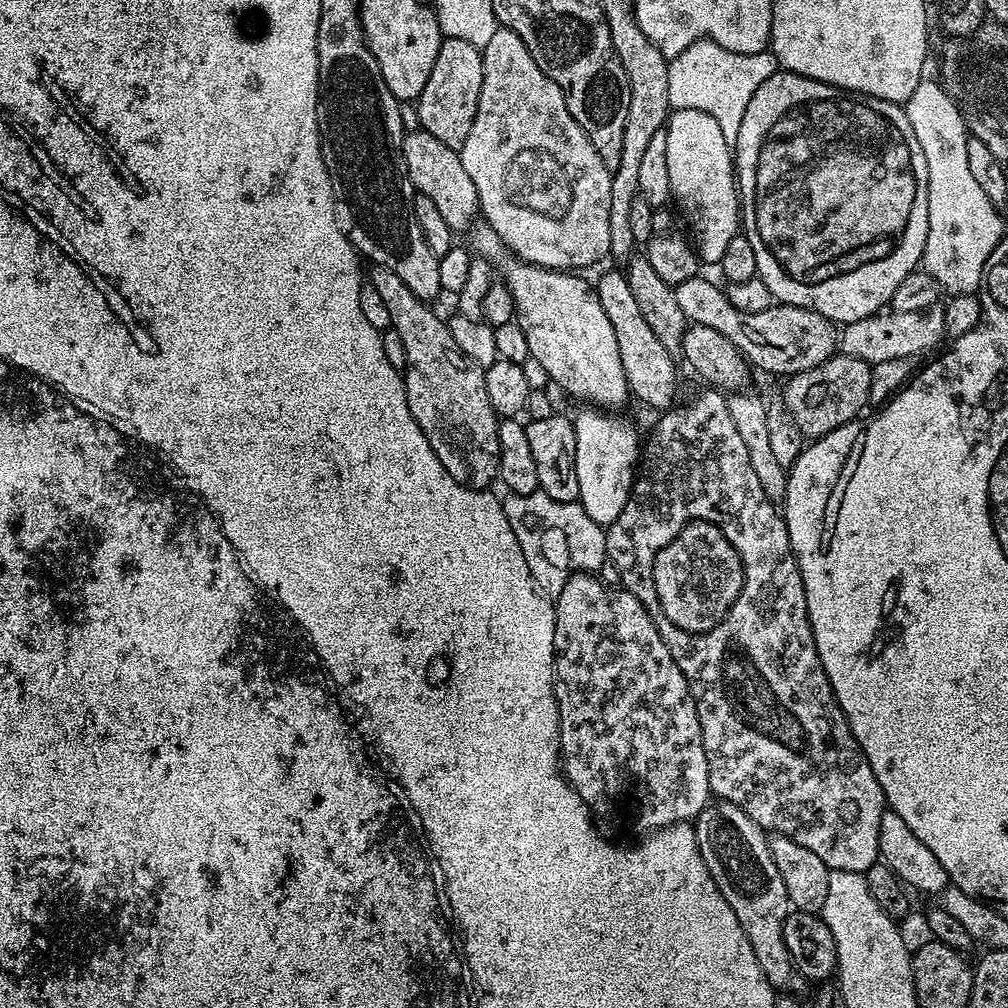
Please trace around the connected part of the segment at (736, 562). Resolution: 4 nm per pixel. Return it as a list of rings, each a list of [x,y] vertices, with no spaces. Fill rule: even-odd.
[[[692,520],[674,539],[660,548],[654,560],[654,584],[664,616],[692,635],[709,632],[729,612],[744,585],[744,564],[720,528],[705,520]]]

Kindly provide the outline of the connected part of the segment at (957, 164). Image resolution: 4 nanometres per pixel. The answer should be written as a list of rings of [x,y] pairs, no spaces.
[[[946,152],[946,166],[926,166],[928,171],[928,233],[924,247],[923,271],[939,282],[948,294],[962,292],[979,293],[984,283],[984,267],[998,242],[1006,235],[1001,209],[986,198],[982,186],[974,182],[970,175],[970,165],[966,162],[966,152]]]

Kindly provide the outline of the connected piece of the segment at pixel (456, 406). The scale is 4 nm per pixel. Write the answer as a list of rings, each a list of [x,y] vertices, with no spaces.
[[[376,266],[371,269],[370,282],[378,294],[386,301],[386,310],[390,310],[391,331],[402,338],[402,346],[406,346],[407,368],[403,369],[404,389],[406,390],[406,402],[410,406],[410,414],[414,414],[414,422],[426,434],[434,454],[438,454],[438,462],[446,466],[450,478],[467,488],[487,489],[491,480],[495,481],[498,476],[498,426],[500,420],[497,417],[494,406],[490,406],[490,394],[486,394],[486,378],[484,369],[478,367],[450,338],[450,330],[447,323],[436,312],[431,312],[429,305],[420,300],[390,270]]]

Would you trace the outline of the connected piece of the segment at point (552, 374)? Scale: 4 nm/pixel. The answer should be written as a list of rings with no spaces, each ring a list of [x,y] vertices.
[[[512,262],[516,264],[512,264],[508,268],[508,273],[505,274],[505,276],[502,276],[503,283],[507,284],[508,289],[510,290],[512,294],[512,306],[514,309],[514,320],[515,323],[518,323],[522,326],[522,334],[526,334],[526,343],[530,346],[530,357],[534,361],[536,360],[536,364],[538,367],[541,368],[542,371],[545,372],[546,375],[549,376],[550,379],[553,380],[554,383],[557,384],[558,387],[561,388],[564,392],[569,392],[570,395],[573,396],[576,400],[584,400],[580,402],[587,402],[589,405],[592,406],[599,406],[601,409],[604,410],[620,410],[620,407],[623,406],[624,403],[627,402],[627,400],[630,400],[630,393],[628,391],[628,383],[626,382],[626,370],[622,370],[622,358],[618,354],[618,338],[614,338],[614,326],[610,326],[610,318],[606,318],[606,310],[602,310],[602,302],[598,302],[598,298],[596,297],[593,285],[591,283],[587,284],[586,281],[583,280],[583,275],[580,274],[573,274],[571,271],[568,270],[549,270],[547,268],[540,268],[537,264],[525,264],[523,262]]]

